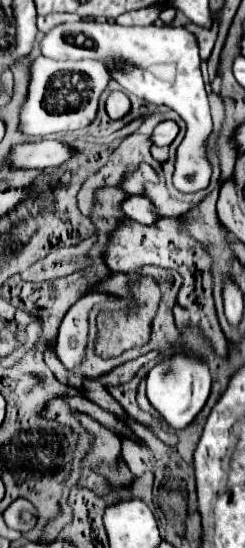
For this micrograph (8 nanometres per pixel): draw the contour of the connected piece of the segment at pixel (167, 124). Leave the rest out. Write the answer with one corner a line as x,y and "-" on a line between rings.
163,121
151,133
149,143
157,145
157,147
169,147
173,143
173,139
177,137
177,133
179,133
179,127
175,121

